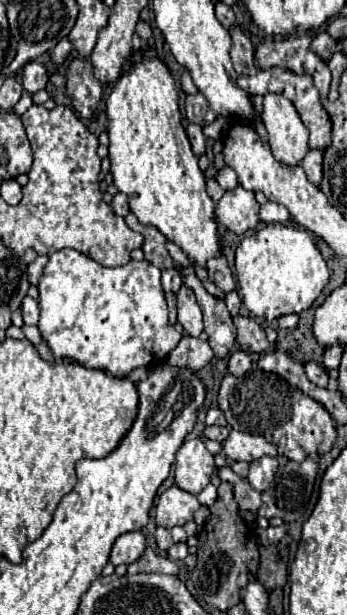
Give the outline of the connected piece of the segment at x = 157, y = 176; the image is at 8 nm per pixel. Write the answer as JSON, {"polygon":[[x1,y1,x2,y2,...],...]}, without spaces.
{"polygon":[[149,46,143,50,133,50,127,58,123,74,115,82,111,94,107,96,107,118,109,118,109,160,111,160,111,176,113,184,119,192,123,192,129,200,131,212,143,224,155,226,159,232,167,236,167,240,181,246,181,250,189,256,189,260,205,266,205,262,221,252,219,232,215,222,215,204,205,192,205,176,197,166,197,156,191,152,191,144,181,124,179,112,179,94,175,88,175,80,159,58,159,52]]}

